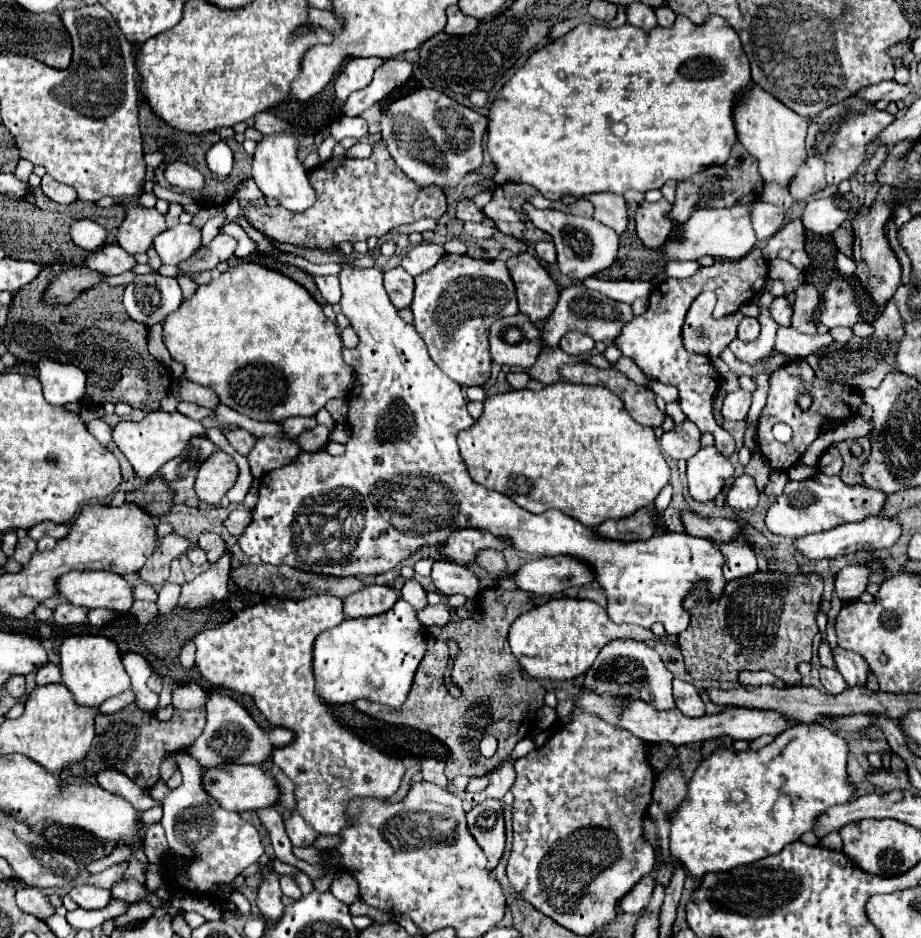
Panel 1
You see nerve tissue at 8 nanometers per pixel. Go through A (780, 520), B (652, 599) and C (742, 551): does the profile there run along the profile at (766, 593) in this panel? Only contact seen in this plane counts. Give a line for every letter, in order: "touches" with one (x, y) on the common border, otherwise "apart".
A: apart
B: touches (688, 593)
C: touches (742, 576)

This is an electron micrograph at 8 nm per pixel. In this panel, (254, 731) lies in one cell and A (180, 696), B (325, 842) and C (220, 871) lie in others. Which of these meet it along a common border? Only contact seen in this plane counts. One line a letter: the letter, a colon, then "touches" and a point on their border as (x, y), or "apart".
A: touches (205, 699)
B: apart
C: touches (195, 758)

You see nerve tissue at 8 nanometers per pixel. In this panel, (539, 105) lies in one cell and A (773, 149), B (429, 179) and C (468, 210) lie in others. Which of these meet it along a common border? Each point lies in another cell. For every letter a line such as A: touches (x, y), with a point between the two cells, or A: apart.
A: touches (732, 112)
B: touches (486, 129)
C: apart

